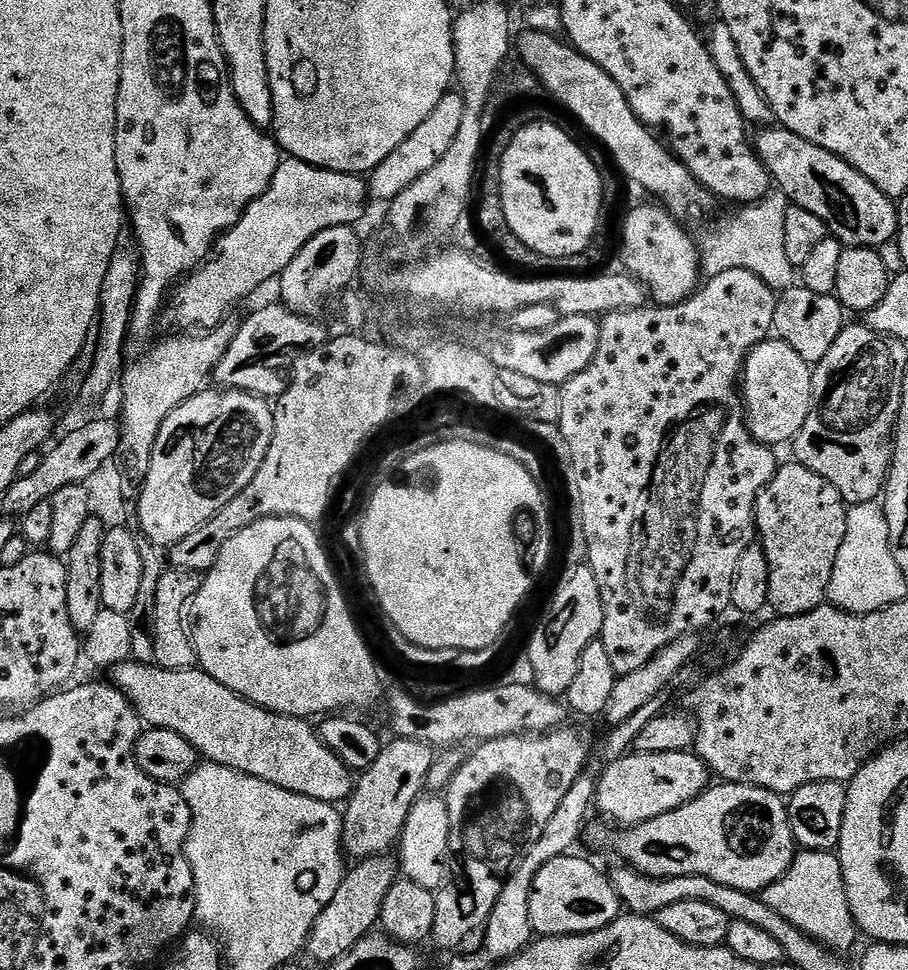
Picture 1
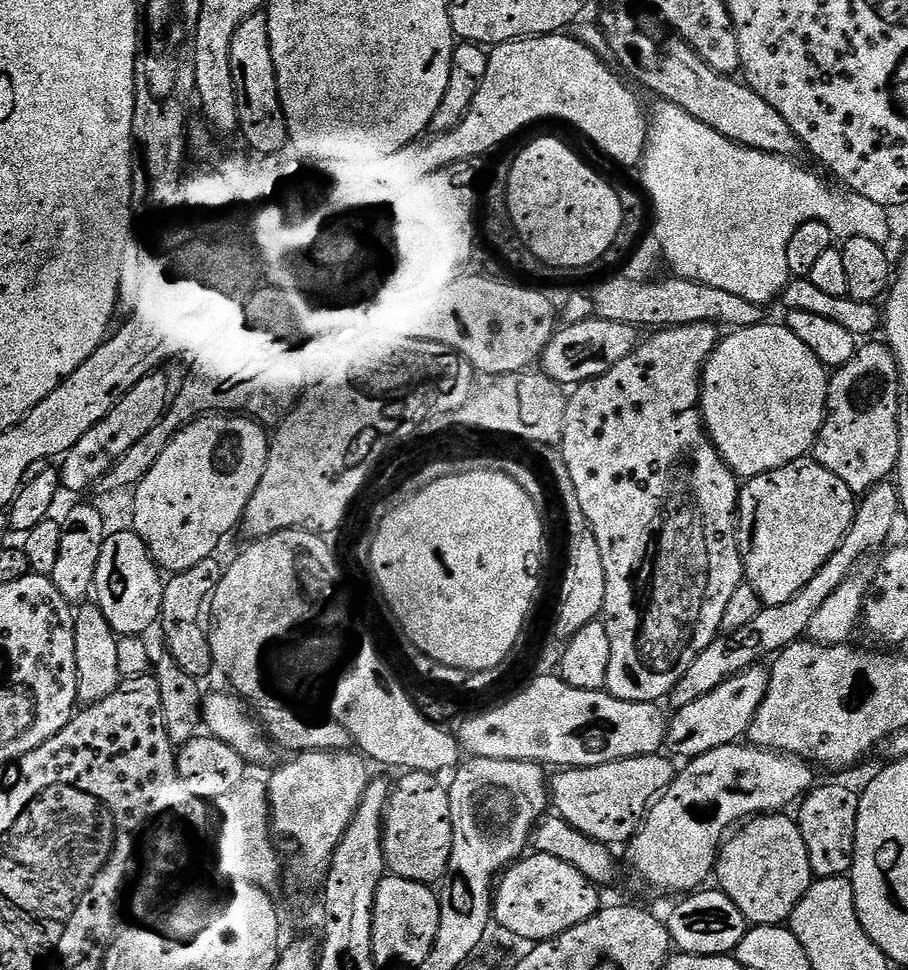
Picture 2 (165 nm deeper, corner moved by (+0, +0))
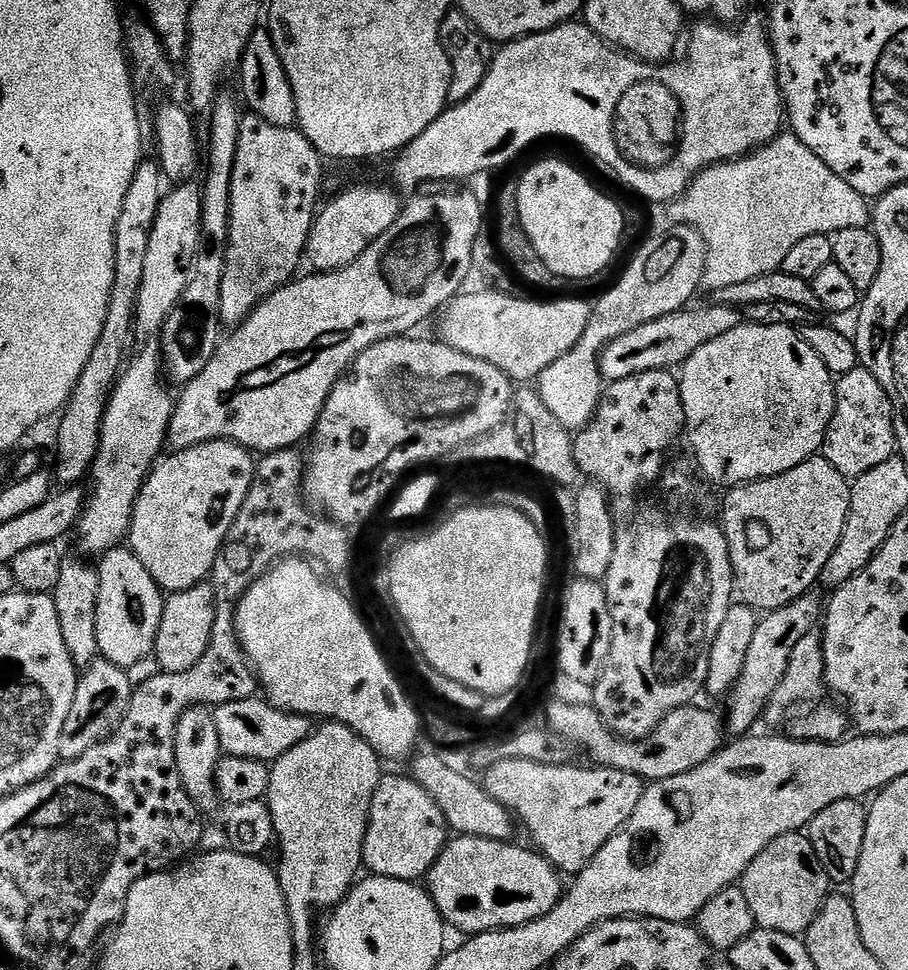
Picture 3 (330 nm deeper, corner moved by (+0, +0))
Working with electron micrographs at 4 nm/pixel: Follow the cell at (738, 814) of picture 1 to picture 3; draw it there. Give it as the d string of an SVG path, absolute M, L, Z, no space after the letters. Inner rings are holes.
M803 831L791 832L782 838L774 838L754 862L744 871L738 886L746 894L746 902L750 905L750 914L754 914L757 928L774 930L782 934L803 937L808 927L818 918L818 910L830 895L830 881L822 862L818 862L818 854L814 854L814 846L808 841Z

